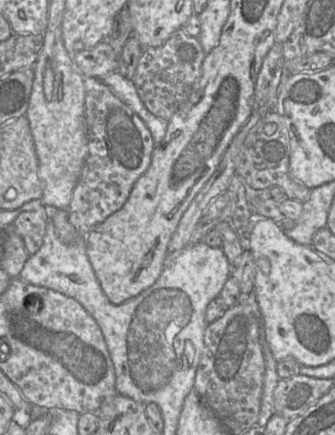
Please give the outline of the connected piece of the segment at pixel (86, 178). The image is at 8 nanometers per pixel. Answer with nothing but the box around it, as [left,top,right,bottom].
[67,77,156,234]

